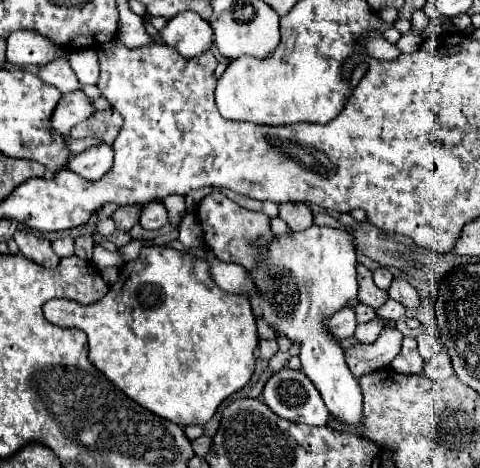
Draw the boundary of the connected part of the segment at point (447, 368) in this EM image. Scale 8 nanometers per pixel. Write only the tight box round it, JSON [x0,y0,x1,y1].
[424,349,452,381]

